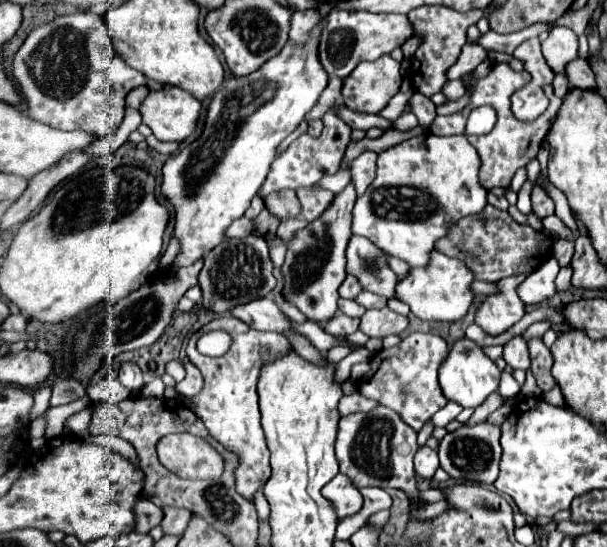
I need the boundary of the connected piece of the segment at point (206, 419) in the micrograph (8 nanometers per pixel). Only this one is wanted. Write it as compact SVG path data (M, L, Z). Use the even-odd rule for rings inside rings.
M231 313L215 317L211 323L203 325L199 331L195 331L187 343L187 355L191 363L201 371L203 375L203 391L195 397L189 397L191 409L195 415L205 423L207 431L213 439L217 439L229 453L233 453L239 459L239 465L235 467L235 485L239 495L245 499L255 499L255 493L265 485L269 479L269 449L265 445L265 435L261 429L261 413L259 413L259 395L257 395L257 383L259 383L259 371L271 363L271 359L281 359L283 355L291 353L291 343L287 337L271 331L257 331L253 327L247 327L241 319L235 319ZM209 329L223 329L233 337L231 351L223 357L205 357L197 351L195 343L197 337L207 333Z

